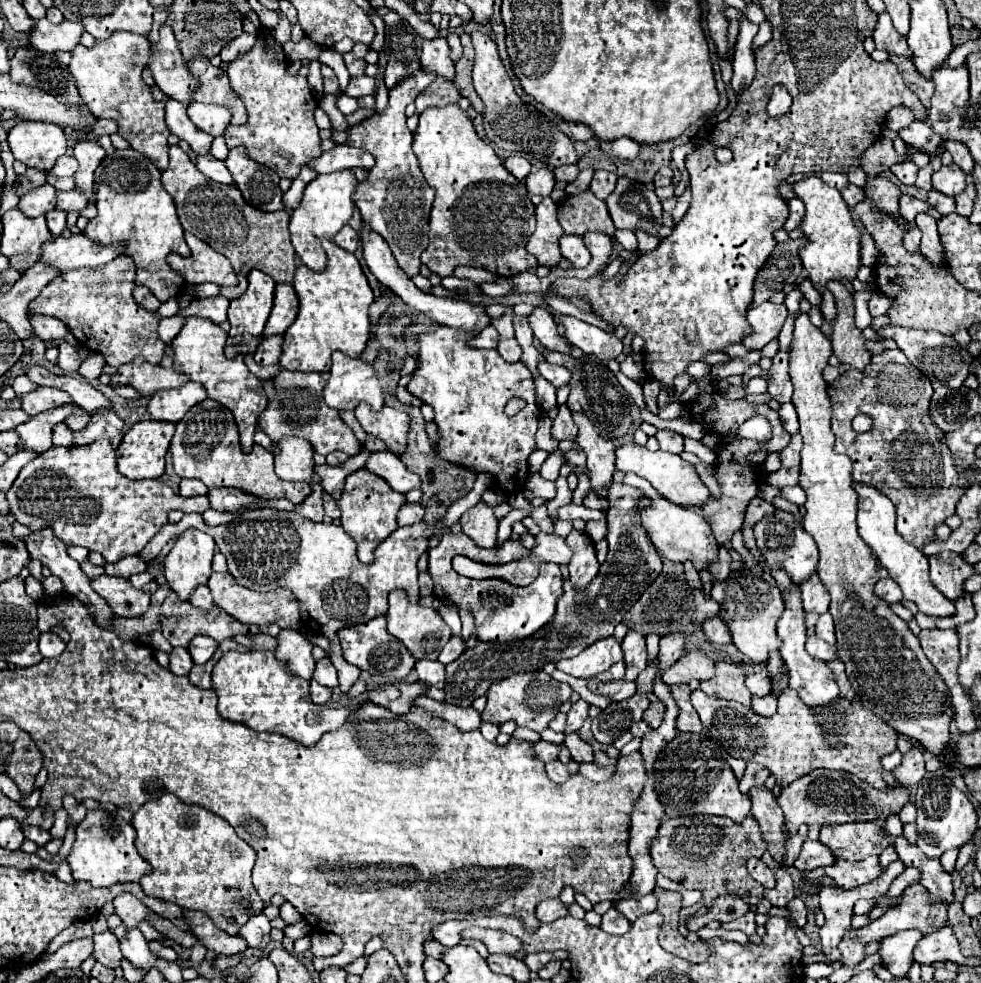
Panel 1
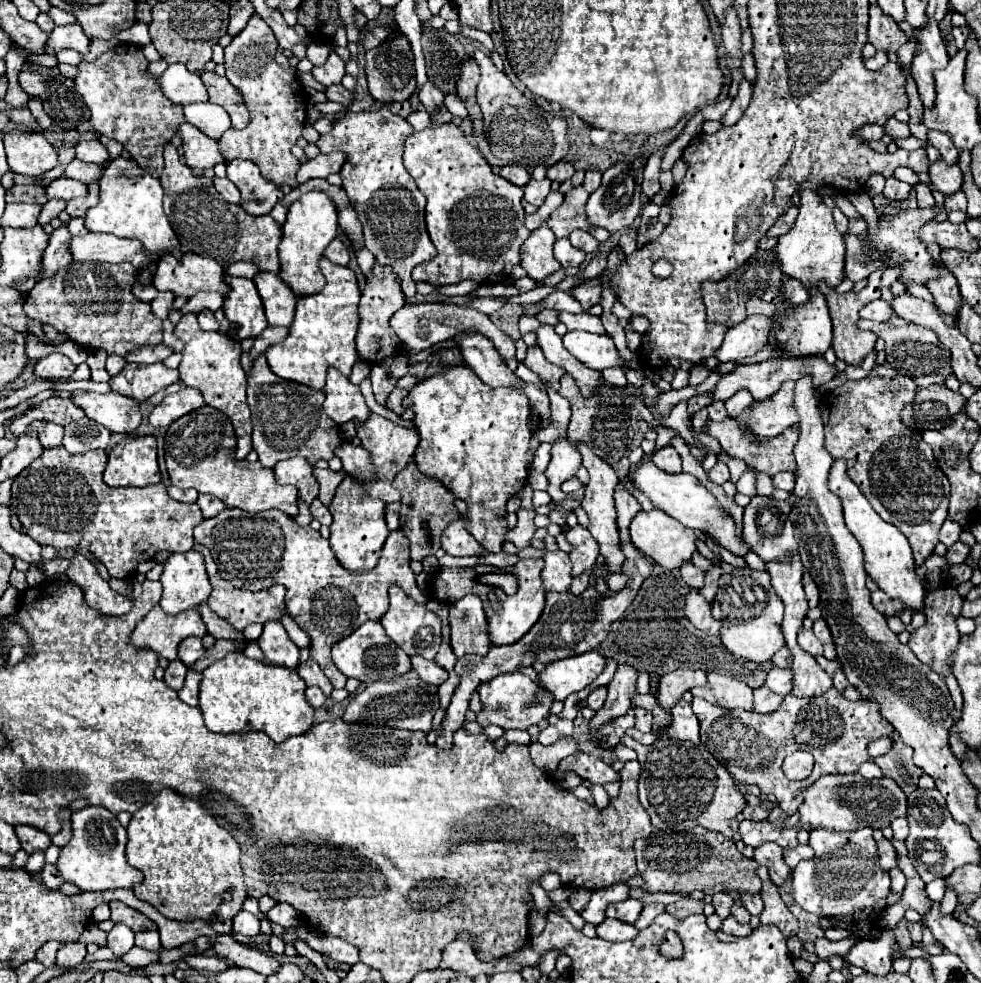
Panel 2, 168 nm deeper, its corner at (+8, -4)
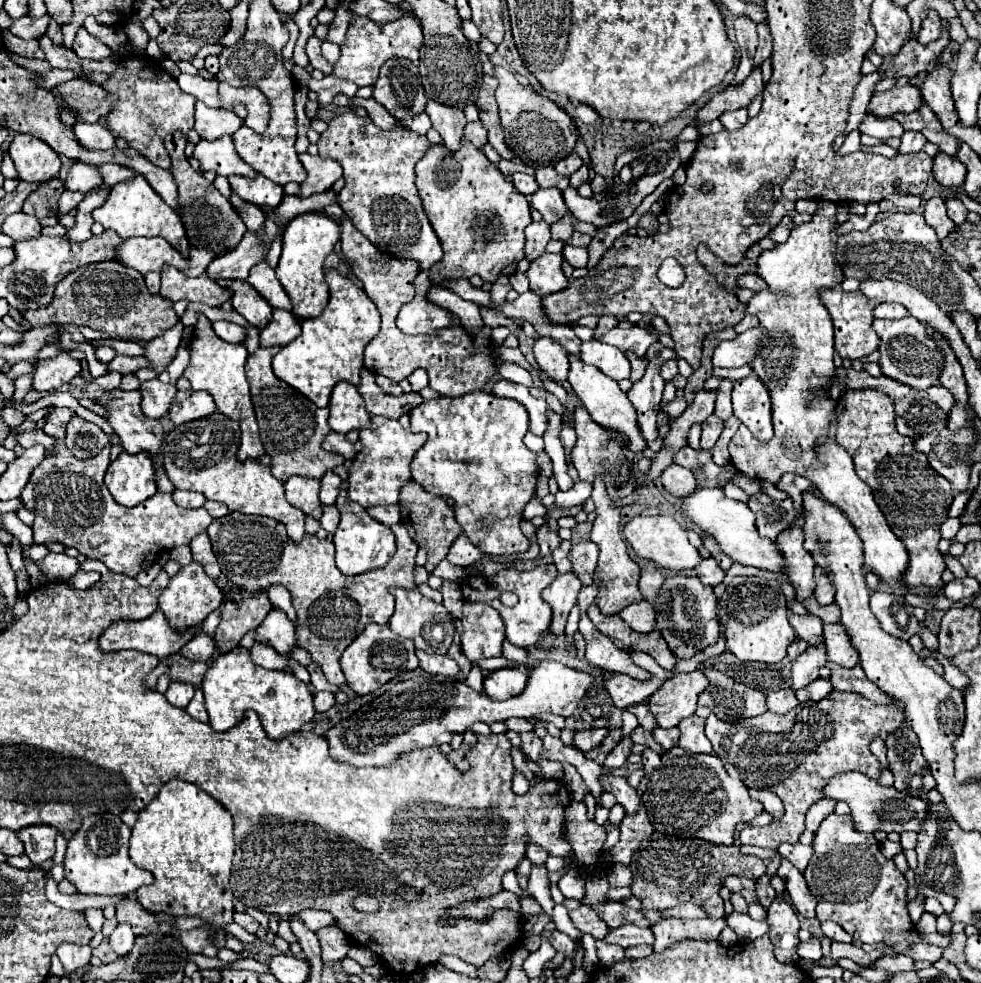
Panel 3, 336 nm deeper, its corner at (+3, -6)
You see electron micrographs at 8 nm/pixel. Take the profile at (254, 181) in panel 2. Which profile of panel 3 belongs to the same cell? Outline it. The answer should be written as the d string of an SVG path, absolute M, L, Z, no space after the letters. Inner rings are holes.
M258 174L256 178L244 178L244 176L216 176L214 186L228 198L232 192L242 196L242 200L252 202L252 204L266 204L266 206L276 206L284 198L282 186L274 184L266 176Z

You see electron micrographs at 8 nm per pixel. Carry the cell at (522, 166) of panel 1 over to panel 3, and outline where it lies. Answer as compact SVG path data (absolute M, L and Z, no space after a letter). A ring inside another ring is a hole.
M516 172L516 174L512 176L512 182L514 182L516 190L522 192L522 194L526 194L526 196L528 196L528 194L534 194L534 192L538 190L538 184L536 184L534 176L528 176L528 174Z

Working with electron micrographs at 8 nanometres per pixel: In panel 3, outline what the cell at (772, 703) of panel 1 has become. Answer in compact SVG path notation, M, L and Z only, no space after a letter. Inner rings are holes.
M776 690L768 694L768 710L776 714L786 714L796 708L800 702L794 696L794 690Z

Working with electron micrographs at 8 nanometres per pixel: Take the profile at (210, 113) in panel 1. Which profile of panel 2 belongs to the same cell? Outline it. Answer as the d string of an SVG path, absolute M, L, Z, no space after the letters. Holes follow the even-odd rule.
M211 102L187 104L183 112L185 112L185 122L193 124L213 140L219 140L221 134L231 128L229 114L221 106L215 106Z

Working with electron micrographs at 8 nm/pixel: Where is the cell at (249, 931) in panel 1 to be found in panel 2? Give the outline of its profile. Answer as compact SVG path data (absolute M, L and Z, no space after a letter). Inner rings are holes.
M241 910L235 918L233 918L233 932L239 932L243 936L257 936L259 930L259 918L255 914L249 914L245 910Z

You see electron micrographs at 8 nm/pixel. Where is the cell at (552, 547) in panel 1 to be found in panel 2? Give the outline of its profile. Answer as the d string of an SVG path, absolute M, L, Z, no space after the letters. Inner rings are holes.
M545 550L543 560L545 560L545 568L541 572L541 578L545 582L545 590L565 592L573 582L569 554L563 550Z

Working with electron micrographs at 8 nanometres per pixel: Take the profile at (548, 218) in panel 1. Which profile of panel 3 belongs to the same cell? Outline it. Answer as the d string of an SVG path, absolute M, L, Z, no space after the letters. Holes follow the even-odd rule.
M544 252L540 258L532 260L526 276L530 280L530 290L534 294L538 294L542 298L542 296L568 288L570 282L562 272L560 262L562 262L560 254L548 254L548 252Z

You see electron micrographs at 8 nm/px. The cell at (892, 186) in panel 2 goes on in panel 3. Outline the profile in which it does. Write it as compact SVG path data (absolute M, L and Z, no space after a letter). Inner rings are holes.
M892 194L886 200L880 202L880 212L888 212L892 208L908 208L908 210L918 210L920 208L920 198L910 196L910 194Z

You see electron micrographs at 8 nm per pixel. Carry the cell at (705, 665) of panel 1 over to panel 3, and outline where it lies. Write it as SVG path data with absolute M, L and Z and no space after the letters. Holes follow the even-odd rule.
M702 670L676 674L668 678L648 700L648 706L660 728L674 728L680 720L696 712L696 700L706 690L708 678Z

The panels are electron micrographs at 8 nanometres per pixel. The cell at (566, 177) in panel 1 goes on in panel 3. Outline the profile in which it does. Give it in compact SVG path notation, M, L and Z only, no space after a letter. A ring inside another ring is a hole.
M572 152L570 156L566 156L564 160L560 160L560 162L556 162L556 172L558 174L562 174L562 176L572 176L580 166L584 164L584 160L576 154L576 152Z

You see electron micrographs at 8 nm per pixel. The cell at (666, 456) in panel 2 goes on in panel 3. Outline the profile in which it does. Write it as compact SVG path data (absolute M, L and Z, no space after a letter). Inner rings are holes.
M672 464L662 472L662 486L676 498L690 496L698 488L694 474L678 464Z

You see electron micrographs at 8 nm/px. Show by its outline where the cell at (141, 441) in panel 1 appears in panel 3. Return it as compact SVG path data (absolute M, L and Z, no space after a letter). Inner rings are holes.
M122 452L110 466L104 476L104 484L122 506L134 508L136 504L148 500L156 494L154 462L148 452L128 454Z

